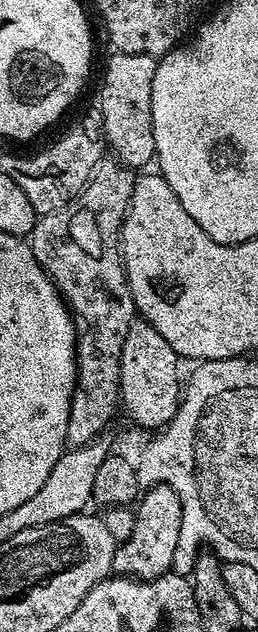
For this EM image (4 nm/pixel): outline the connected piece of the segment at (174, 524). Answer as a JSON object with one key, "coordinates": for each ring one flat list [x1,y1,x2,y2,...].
{"coordinates":[[165,483,149,486,141,494,134,510,134,533,130,533,130,541,117,546,112,575,147,581,169,574,172,571,174,549,178,549,178,533,182,529,182,505,178,501,178,495]]}

